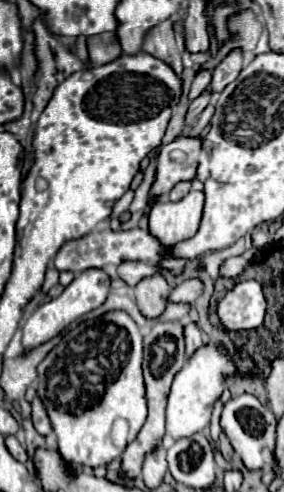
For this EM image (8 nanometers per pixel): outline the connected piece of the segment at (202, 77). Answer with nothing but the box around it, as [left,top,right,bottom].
[190,69,212,99]

